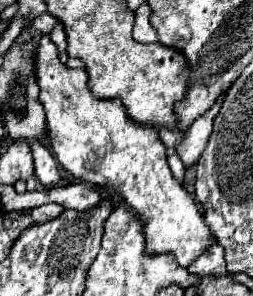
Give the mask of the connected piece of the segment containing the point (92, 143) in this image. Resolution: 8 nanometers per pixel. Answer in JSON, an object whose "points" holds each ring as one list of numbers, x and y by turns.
{"points":[[36,34,36,42,40,102,46,112,48,140,62,168,86,184,102,190,108,188,124,198,144,224,144,254,172,254,178,264,192,264,202,252,216,244,216,238,204,224,192,196,172,178,166,148,158,132,126,122,122,102,94,98,86,86,86,70,62,64,50,36]]}

